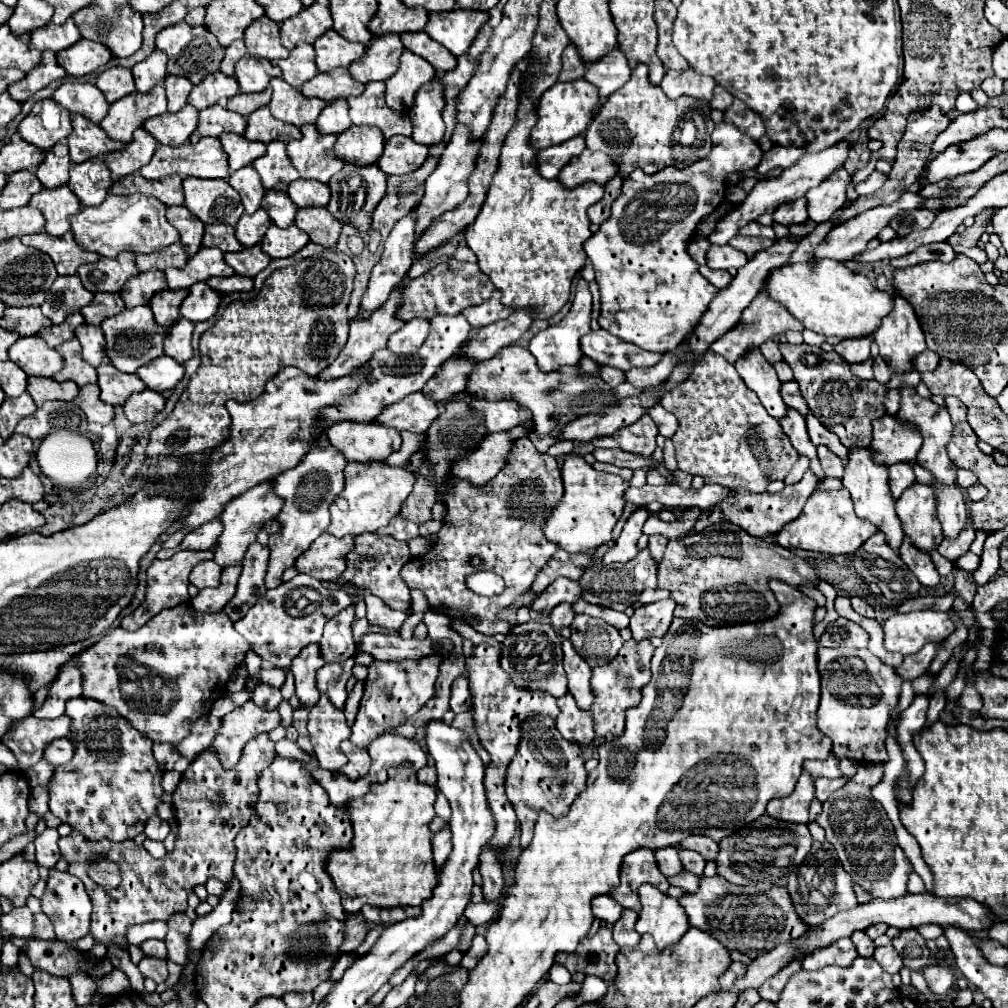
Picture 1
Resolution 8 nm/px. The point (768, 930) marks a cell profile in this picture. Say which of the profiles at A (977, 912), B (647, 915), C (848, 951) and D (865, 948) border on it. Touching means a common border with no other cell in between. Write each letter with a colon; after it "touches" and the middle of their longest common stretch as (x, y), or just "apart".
A: touches (801, 934)
B: touches (685, 912)
C: apart
D: apart

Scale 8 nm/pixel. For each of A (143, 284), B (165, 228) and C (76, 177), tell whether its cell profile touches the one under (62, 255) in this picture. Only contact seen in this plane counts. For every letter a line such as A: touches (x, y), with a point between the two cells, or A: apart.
A: apart
B: touches (83, 247)
C: apart

